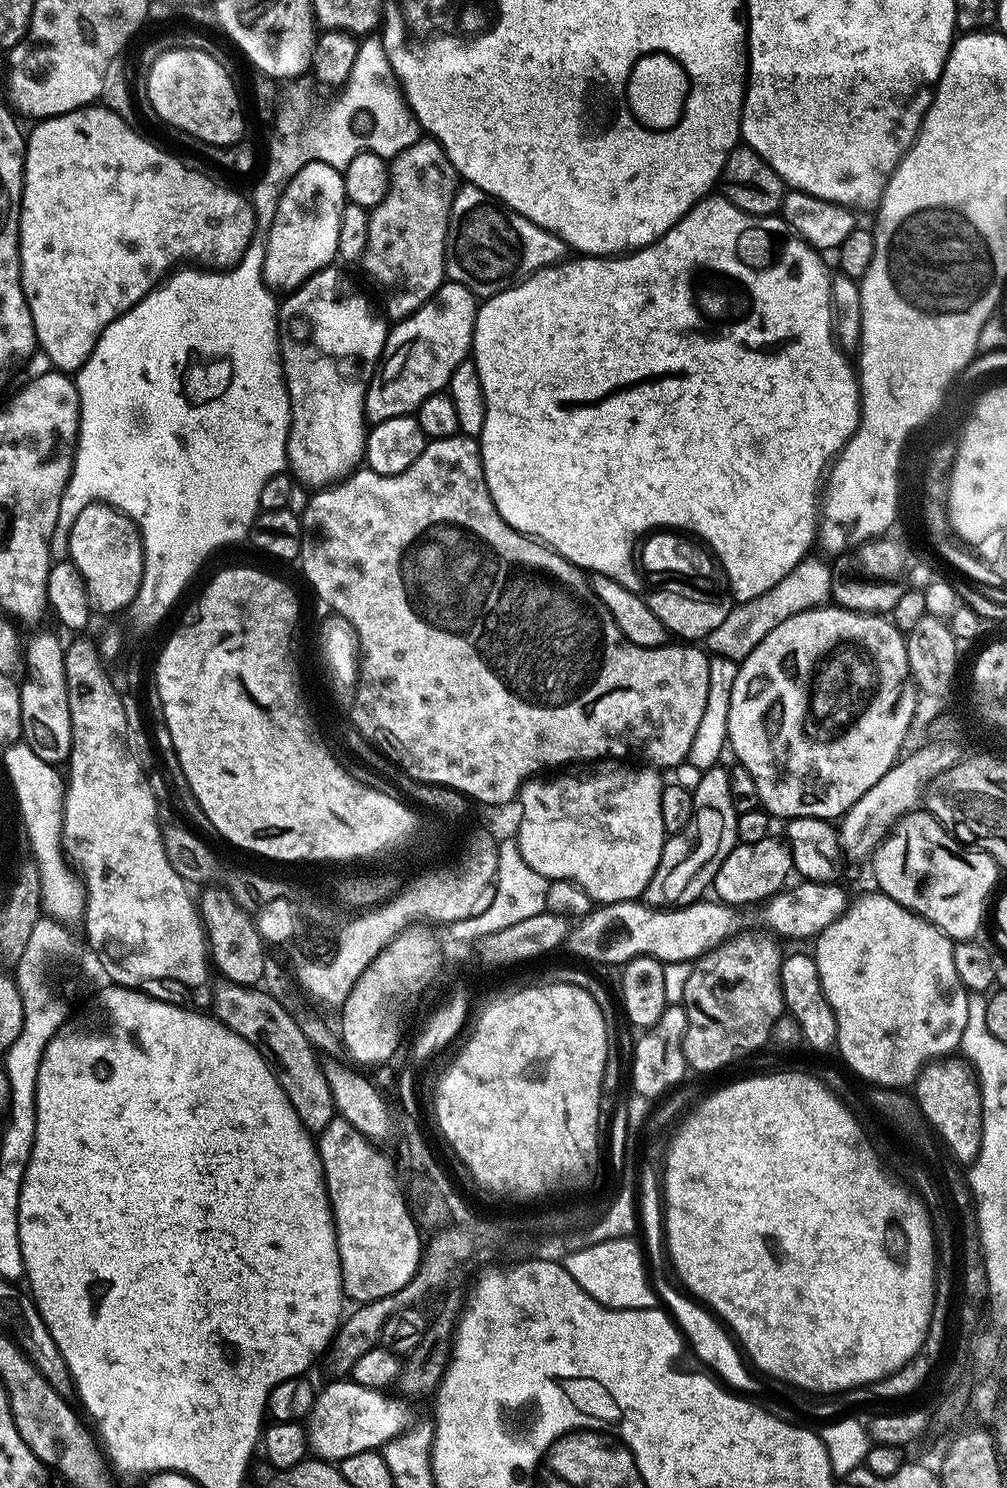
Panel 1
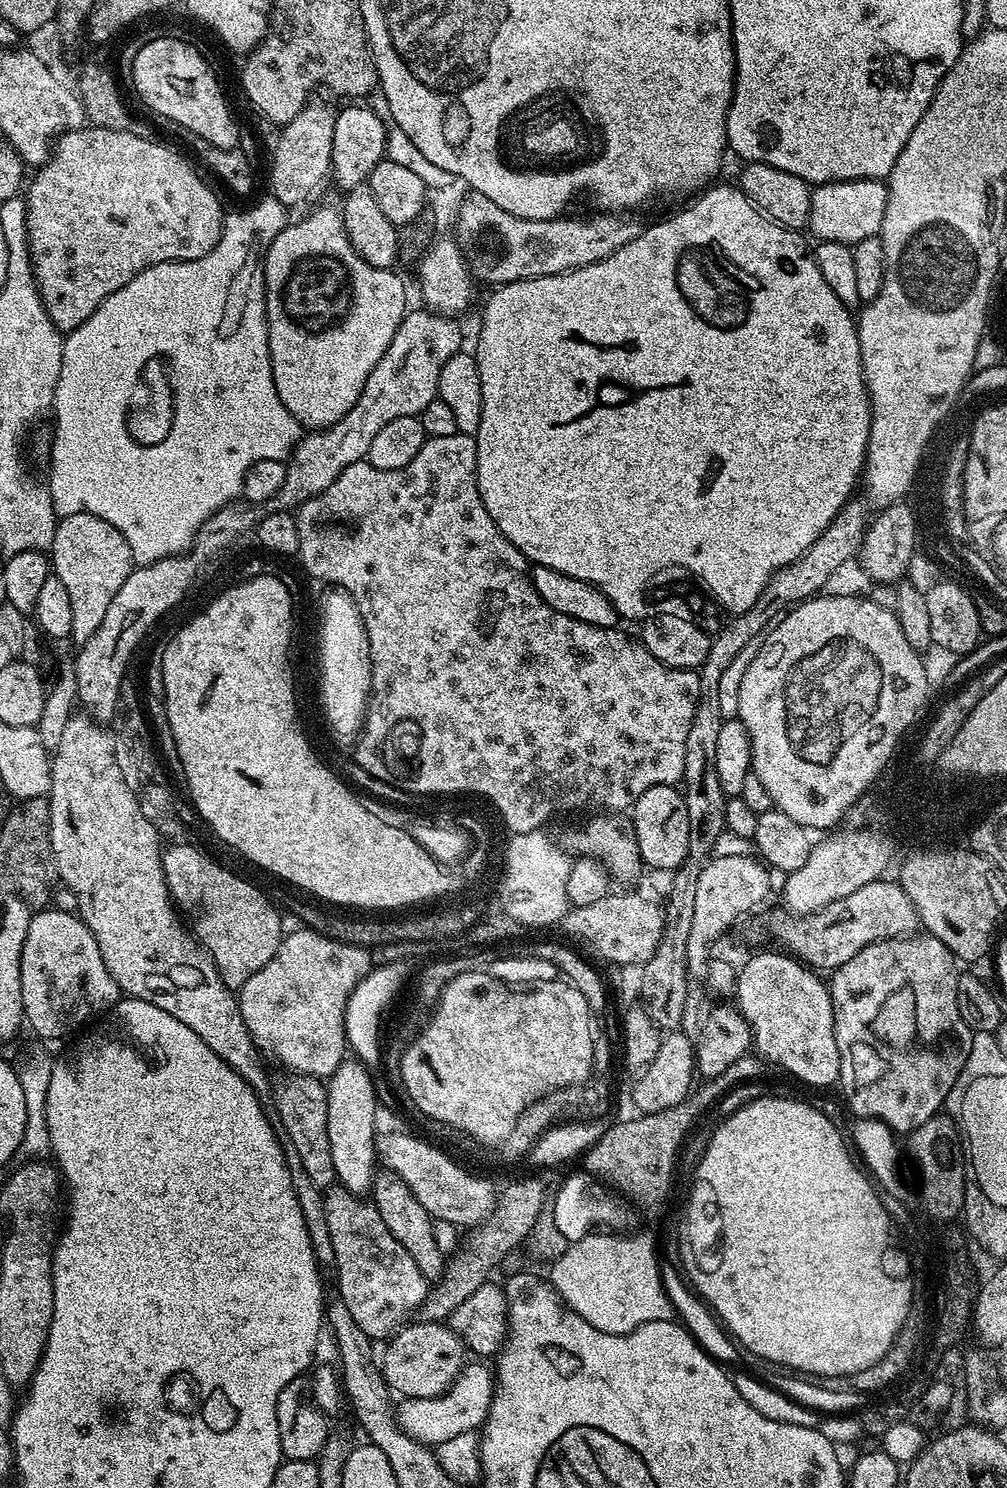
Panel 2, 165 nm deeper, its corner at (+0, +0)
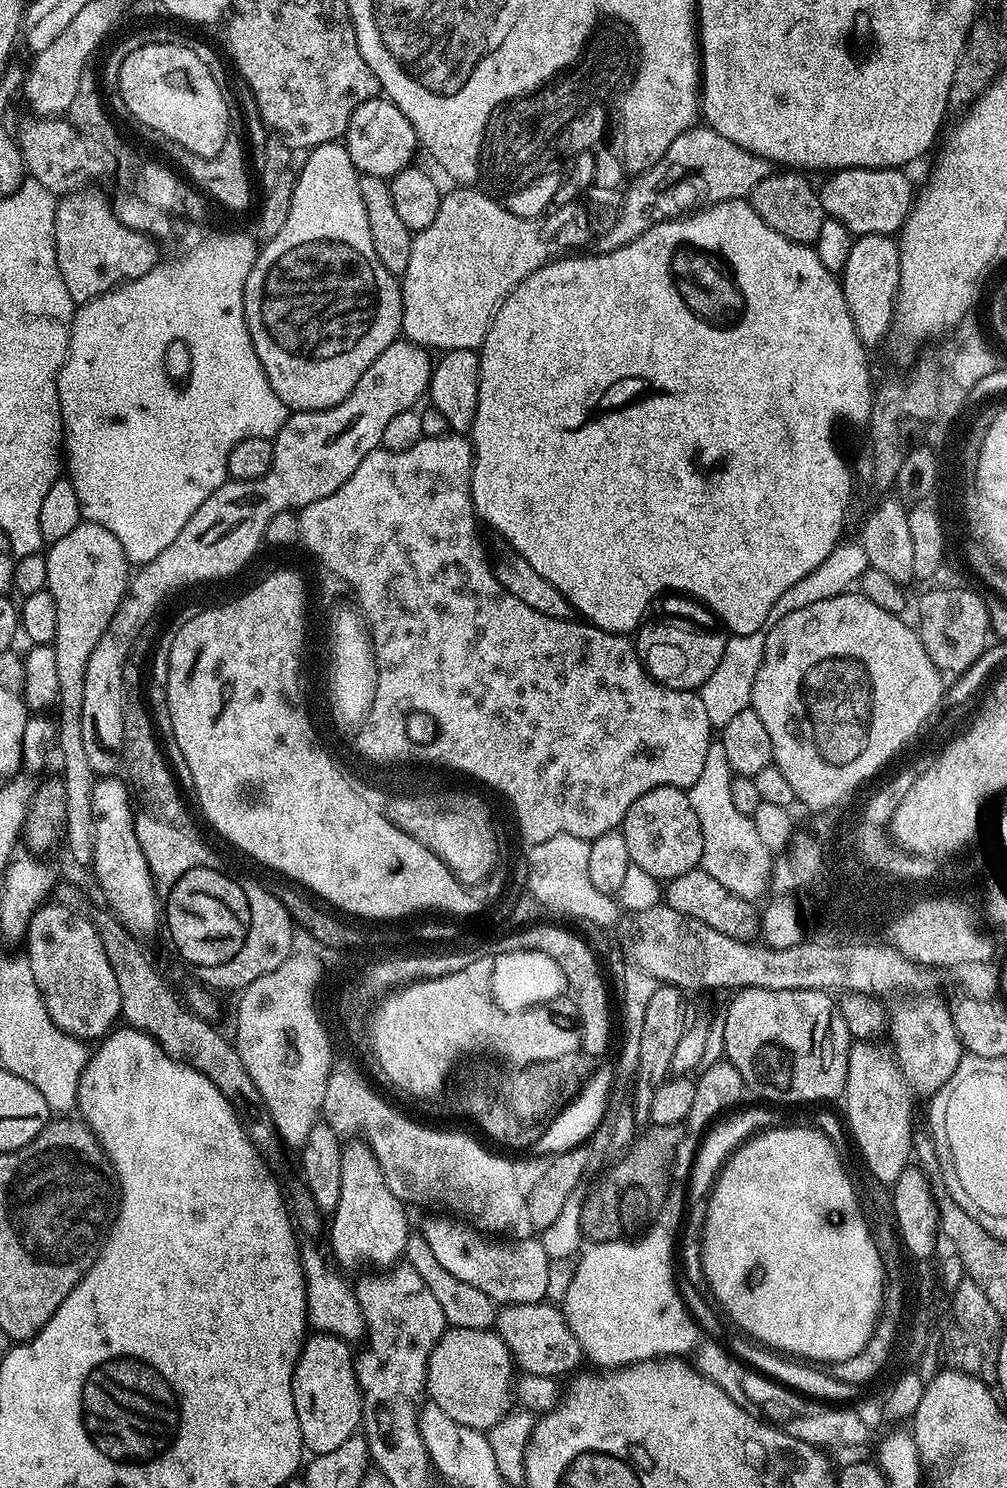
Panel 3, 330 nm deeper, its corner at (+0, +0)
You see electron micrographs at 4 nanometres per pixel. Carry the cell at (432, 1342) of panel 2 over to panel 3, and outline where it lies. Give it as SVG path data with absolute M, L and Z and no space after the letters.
M449 1327L428 1355L424 1386L427 1399L446 1410L454 1422L487 1430L513 1407L514 1361L506 1342L495 1330Z

